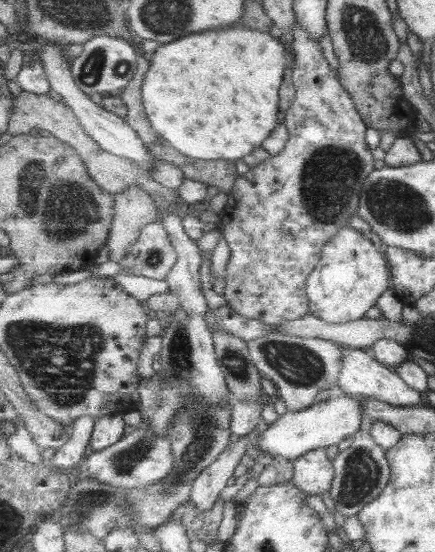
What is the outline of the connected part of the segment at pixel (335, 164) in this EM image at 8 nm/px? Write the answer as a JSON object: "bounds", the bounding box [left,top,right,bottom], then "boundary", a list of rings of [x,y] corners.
{"bounds":[219,21,374,325],"boundary":[[[296,21],[291,47],[295,54],[291,79],[297,93],[283,120],[289,128],[289,143],[280,154],[238,176],[235,186],[228,193],[228,202],[220,214],[219,224],[231,251],[226,274],[228,284],[222,296],[228,301],[228,306],[242,316],[272,325],[309,314],[307,280],[321,263],[326,244],[338,235],[342,227],[349,226],[350,218],[358,213],[365,180],[374,170],[374,156],[366,140],[369,126],[337,72],[330,66],[321,43]]]}

